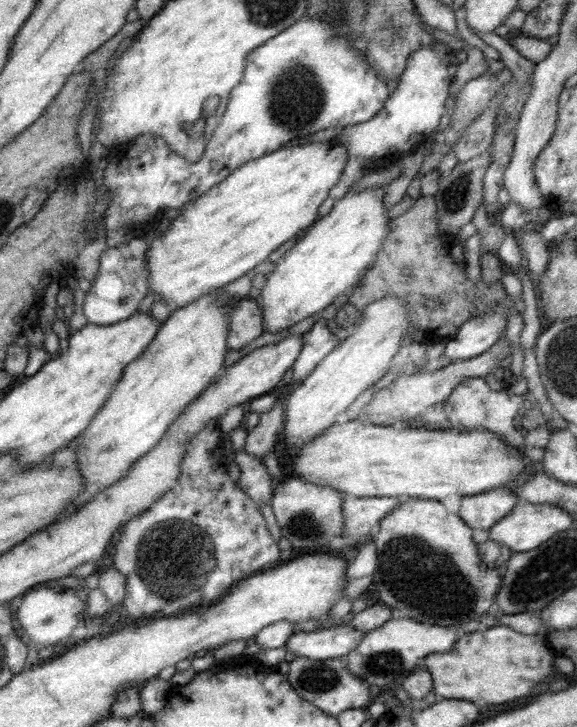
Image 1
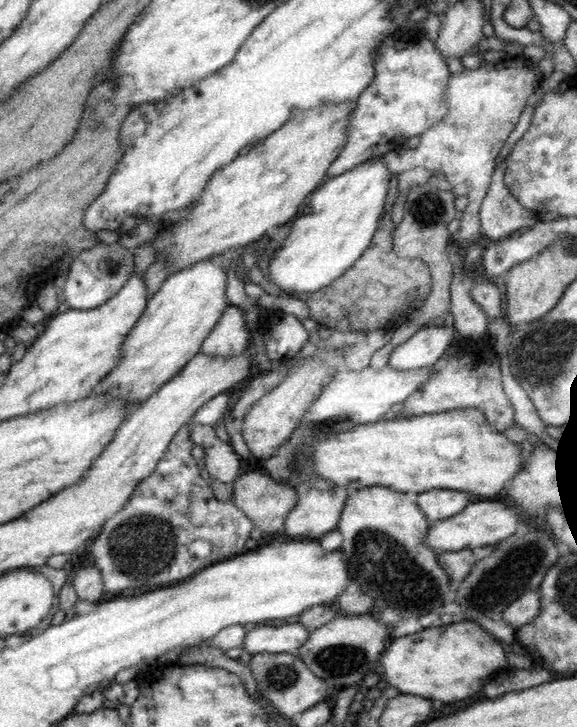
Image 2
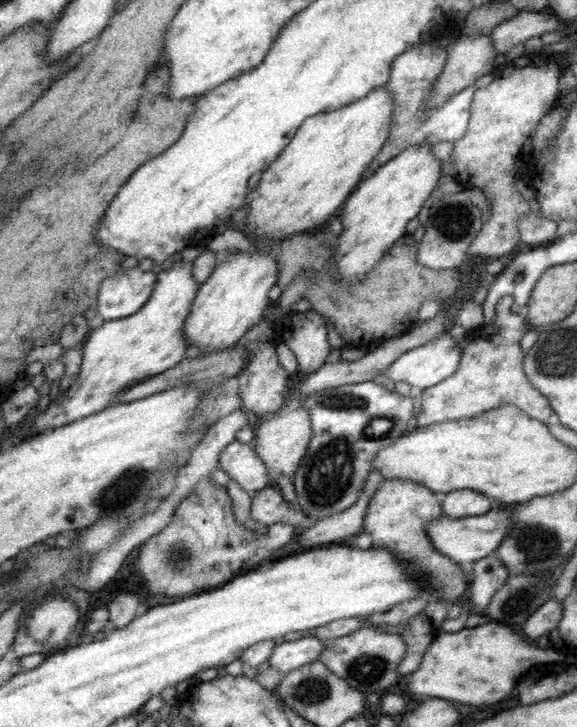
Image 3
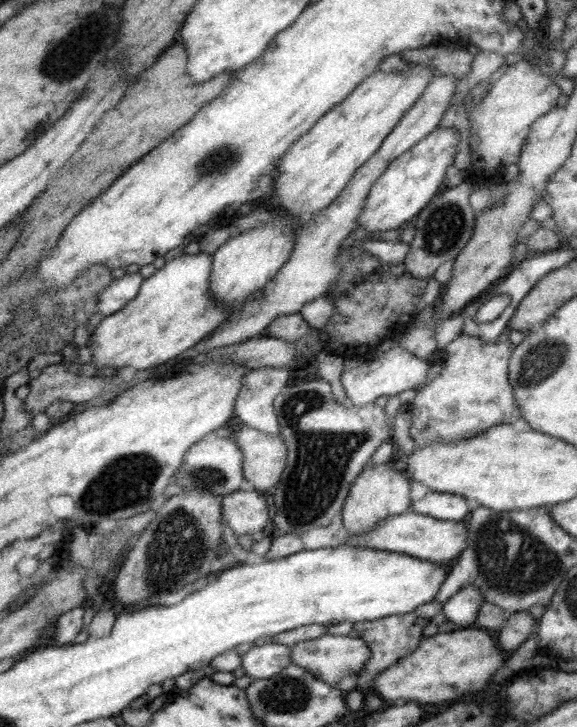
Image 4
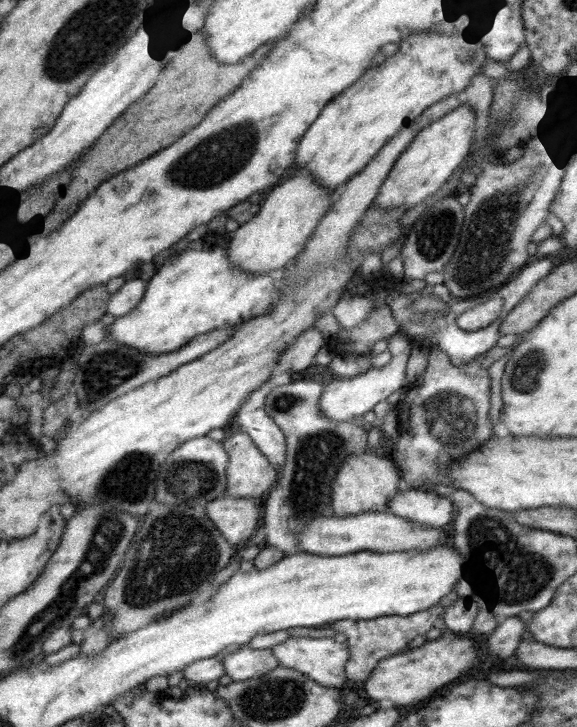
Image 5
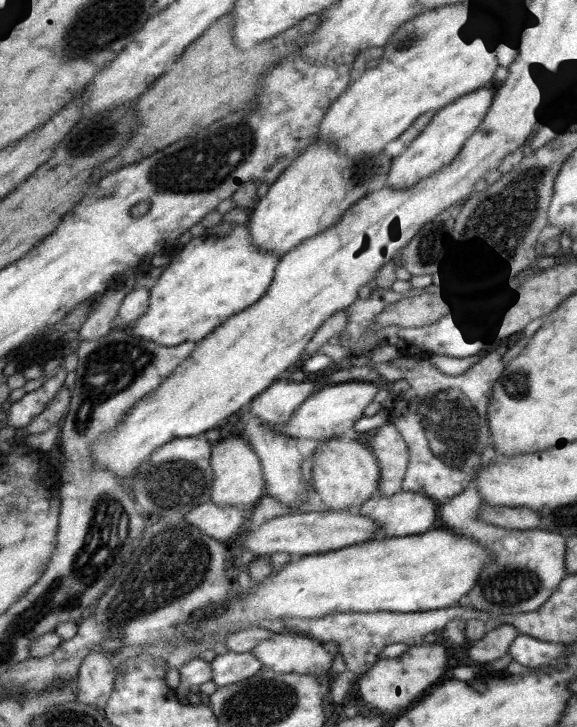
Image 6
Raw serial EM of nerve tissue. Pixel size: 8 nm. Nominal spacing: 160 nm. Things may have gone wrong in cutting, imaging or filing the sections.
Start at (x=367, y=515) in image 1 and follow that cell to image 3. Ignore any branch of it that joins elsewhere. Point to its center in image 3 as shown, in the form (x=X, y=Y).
(x=328, y=530)

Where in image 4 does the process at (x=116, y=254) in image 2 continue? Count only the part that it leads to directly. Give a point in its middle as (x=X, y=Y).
(x=118, y=293)

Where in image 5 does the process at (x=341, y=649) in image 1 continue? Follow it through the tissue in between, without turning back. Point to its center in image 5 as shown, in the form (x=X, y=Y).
(x=248, y=663)

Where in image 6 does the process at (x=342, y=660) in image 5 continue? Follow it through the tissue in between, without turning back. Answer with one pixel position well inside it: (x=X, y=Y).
(x=280, y=654)

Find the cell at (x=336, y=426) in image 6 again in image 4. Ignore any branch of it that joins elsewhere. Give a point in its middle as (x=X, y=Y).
(x=398, y=370)

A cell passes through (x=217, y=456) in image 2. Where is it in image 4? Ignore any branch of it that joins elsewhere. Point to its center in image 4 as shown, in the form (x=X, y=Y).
(x=216, y=465)

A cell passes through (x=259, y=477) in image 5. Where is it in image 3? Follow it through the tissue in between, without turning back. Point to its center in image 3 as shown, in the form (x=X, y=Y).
(x=280, y=443)

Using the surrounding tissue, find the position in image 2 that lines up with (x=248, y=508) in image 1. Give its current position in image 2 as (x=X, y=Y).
(x=222, y=499)

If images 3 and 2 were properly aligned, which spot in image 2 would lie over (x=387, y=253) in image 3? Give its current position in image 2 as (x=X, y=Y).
(x=359, y=247)

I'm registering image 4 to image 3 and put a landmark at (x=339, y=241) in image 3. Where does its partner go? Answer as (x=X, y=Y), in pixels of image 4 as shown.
(x=334, y=242)

